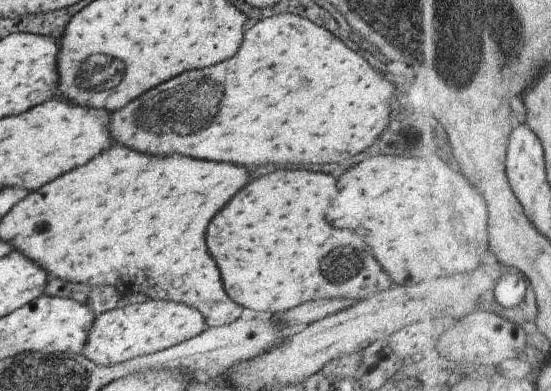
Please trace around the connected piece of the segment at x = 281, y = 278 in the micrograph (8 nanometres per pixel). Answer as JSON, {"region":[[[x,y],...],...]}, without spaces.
{"region":[[[276,170],[264,178],[258,178],[254,182],[250,182],[248,186],[244,186],[238,196],[234,194],[226,206],[210,220],[208,228],[206,228],[206,246],[209,250],[210,256],[214,259],[215,265],[220,273],[222,286],[224,292],[242,309],[250,309],[259,315],[264,314],[278,314],[283,313],[297,305],[301,305],[307,301],[315,301],[317,299],[329,299],[329,298],[349,298],[351,300],[359,301],[369,298],[379,291],[390,289],[394,285],[390,282],[390,278],[382,272],[382,269],[376,260],[370,256],[370,250],[362,238],[358,240],[352,240],[348,238],[348,234],[334,234],[332,228],[340,228],[340,226],[332,226],[332,224],[326,224],[326,218],[324,218],[324,210],[328,208],[328,202],[332,198],[332,194],[336,194],[336,184],[334,184],[334,178],[328,176],[328,174],[318,174],[318,172],[308,172],[308,170]]]}

